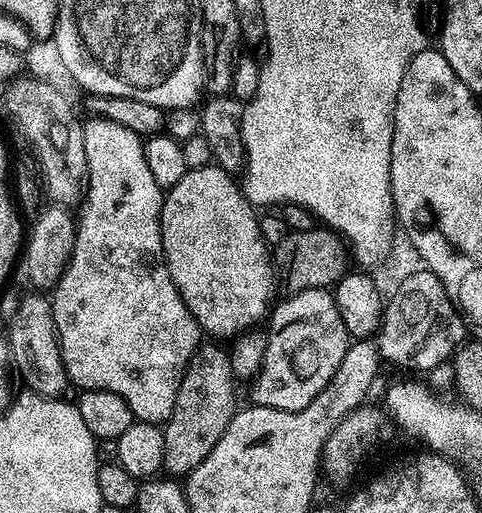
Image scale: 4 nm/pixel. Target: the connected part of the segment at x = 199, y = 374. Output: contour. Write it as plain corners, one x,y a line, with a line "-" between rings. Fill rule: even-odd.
204,342
196,349
178,386
174,410
162,425
166,442
163,471
169,477
184,478
195,470
204,461
206,454
214,450
218,438
222,438
226,426
238,411
238,386
230,370
230,356
224,348
222,350
216,344
219,343

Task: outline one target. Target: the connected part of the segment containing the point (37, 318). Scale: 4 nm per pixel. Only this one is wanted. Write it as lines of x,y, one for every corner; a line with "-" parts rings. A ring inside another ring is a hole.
42,294
25,295
18,308
18,312
8,322
6,330
7,342
13,367
18,368
25,384
31,391
40,396
57,399
70,386
70,381
62,362
61,346
57,340
56,327
53,322
51,301

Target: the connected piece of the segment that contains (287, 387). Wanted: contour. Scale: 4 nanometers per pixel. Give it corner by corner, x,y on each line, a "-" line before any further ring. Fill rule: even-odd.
311,288
301,292
293,292
283,297
280,305
277,303
271,309
270,319
266,324
268,341
266,342
265,358
260,367
260,375
255,377
251,385
252,404
261,404
274,410
302,410
310,406
314,398
334,378
334,370
343,364
343,358
350,345
350,337
342,322
342,314
338,314
335,295
326,288

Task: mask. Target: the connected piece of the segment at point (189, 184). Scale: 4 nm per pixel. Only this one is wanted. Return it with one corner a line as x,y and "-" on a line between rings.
214,162
201,168
189,168
186,174
182,174
181,180
164,192
160,233
170,278
201,333
208,335
209,332
212,338
235,338
249,329
255,329
260,324
259,320
263,321
269,315
273,303
272,291
278,288
274,260
270,255
270,246
262,238
257,209
244,196
243,187
233,173

